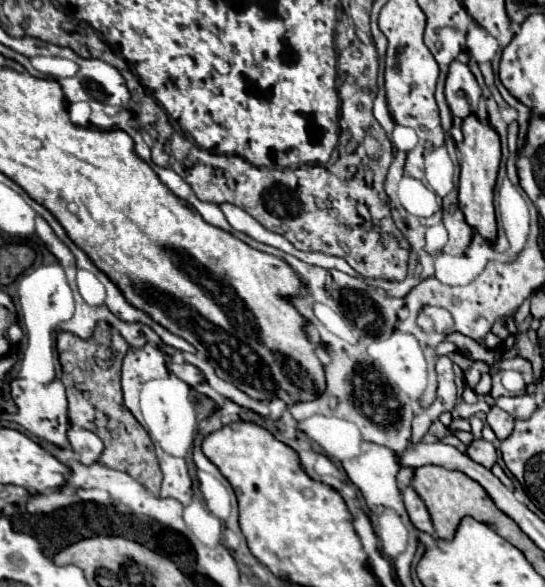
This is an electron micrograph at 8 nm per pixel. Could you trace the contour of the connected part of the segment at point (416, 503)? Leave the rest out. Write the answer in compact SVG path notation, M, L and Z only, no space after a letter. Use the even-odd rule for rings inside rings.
M412 486L404 488L402 490L402 498L404 498L404 504L406 504L406 510L408 510L408 516L412 520L412 524L422 530L422 532L428 532L434 536L434 526L432 526L432 520L430 516L426 516L426 504L422 502L422 498L416 494L416 490Z

